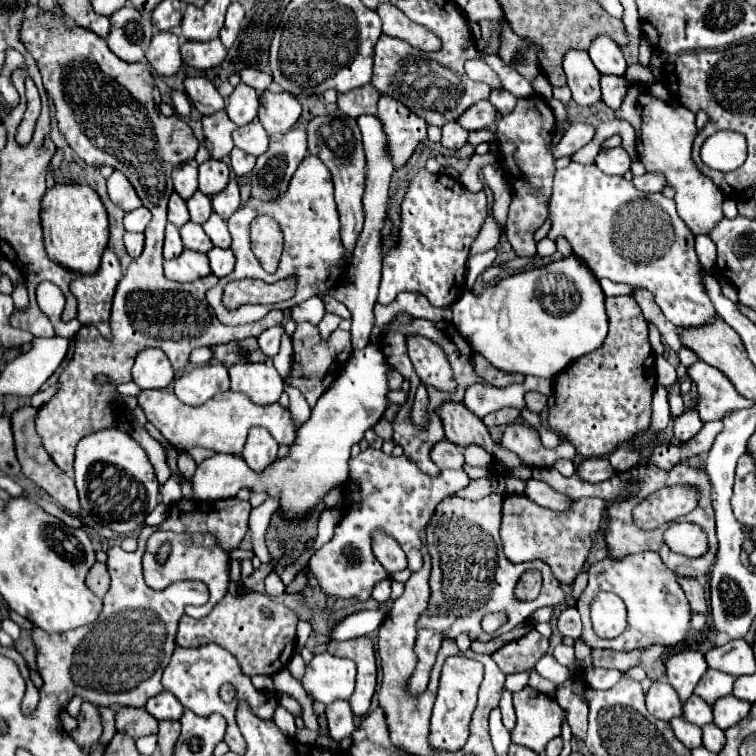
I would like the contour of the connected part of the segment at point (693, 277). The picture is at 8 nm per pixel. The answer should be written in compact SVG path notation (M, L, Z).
M569 163L569 167L555 173L549 213L553 221L549 239L565 237L571 243L573 253L585 261L597 279L607 277L613 283L625 283L635 289L653 293L655 303L661 307L663 315L677 327L705 325L717 315L701 285L699 261L693 247L695 235L679 219L673 199L665 199L661 193L641 193L633 187L631 181L605 175L595 165Z

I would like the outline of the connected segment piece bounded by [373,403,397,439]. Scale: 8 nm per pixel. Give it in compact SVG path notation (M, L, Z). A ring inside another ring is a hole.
M389 405L387 407L387 413L383 413L383 417L375 423L375 427L373 427L373 431L381 437L381 439L391 439L391 435L393 435L393 429L391 429L391 421L393 421L393 417L395 417L395 413L397 413L397 405Z

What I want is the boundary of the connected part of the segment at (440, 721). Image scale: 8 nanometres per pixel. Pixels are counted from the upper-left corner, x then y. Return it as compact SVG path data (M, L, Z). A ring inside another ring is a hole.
M455 655L445 661L443 671L441 671L441 679L439 679L437 701L435 701L433 715L431 715L429 741L435 749L457 751L465 745L465 741L469 737L471 713L475 711L475 705L477 705L477 689L479 689L481 679L483 679L483 665L479 661L473 661L463 655Z

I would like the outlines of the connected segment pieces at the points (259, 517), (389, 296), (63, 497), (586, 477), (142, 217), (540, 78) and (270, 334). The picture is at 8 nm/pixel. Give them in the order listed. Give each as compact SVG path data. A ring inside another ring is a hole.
M265 501L263 505L255 507L249 515L249 533L251 533L251 543L253 543L253 551L257 557L263 559L263 563L269 557L269 551L265 547L265 531L269 527L269 519L275 513L275 503L273 501Z
M419 169L419 173L409 181L407 193L401 201L399 241L383 257L383 279L381 279L377 303L389 305L401 291L421 291L435 307L453 305L465 291L465 263L485 215L487 215L485 191L469 193L459 181L451 179L449 175L443 173L435 175L429 173L427 169Z
M17 409L11 415L11 423L13 423L13 435L15 435L15 449L17 449L17 461L21 465L21 471L25 477L29 477L35 485L39 485L41 489L45 489L63 509L67 509L69 513L77 515L79 513L79 497L77 497L77 489L73 479L63 473L55 461L51 461L51 457L47 457L47 451L43 449L43 441L39 441L39 433L35 431L35 417L37 417L39 409Z
M591 457L591 459L585 459L581 465L577 465L577 475L583 477L583 481L593 483L593 485L599 481L605 481L613 473L615 469L611 467L607 457L597 457L597 459Z
M139 207L135 211L129 211L125 213L125 231L137 231L137 233L143 233L147 223L151 219L151 213L145 209L145 207Z
M537 75L535 81L531 81L531 85L533 85L535 95L539 95L543 101L549 101L549 99L551 99L551 91L553 91L553 87L551 87L551 83L547 81L545 75Z
M277 325L277 327L271 327L265 330L258 337L258 344L260 349L269 358L273 358L273 355L279 351L279 343L281 343L281 335L283 335L283 327Z

